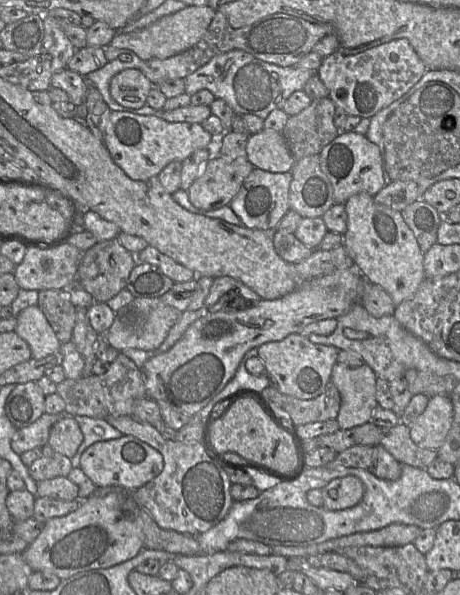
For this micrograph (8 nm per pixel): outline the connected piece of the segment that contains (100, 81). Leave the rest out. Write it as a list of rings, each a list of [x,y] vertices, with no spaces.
[[[134,52],[131,56],[131,60],[123,62],[119,58],[112,61],[108,61],[102,68],[89,73],[86,81],[89,85],[94,86],[100,92],[104,102],[111,109],[111,111],[126,111],[130,112],[131,108],[124,107],[118,104],[110,94],[110,81],[119,72],[125,69],[141,69],[143,66],[143,60],[140,59]]]

